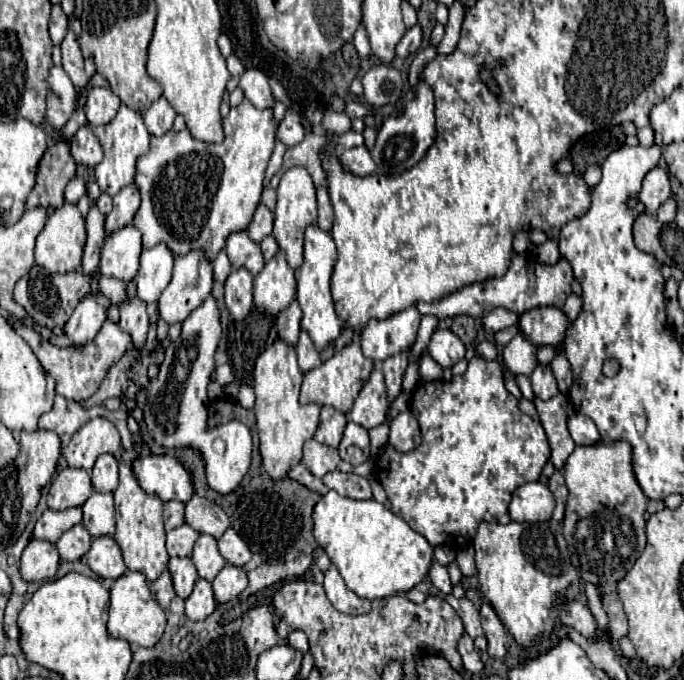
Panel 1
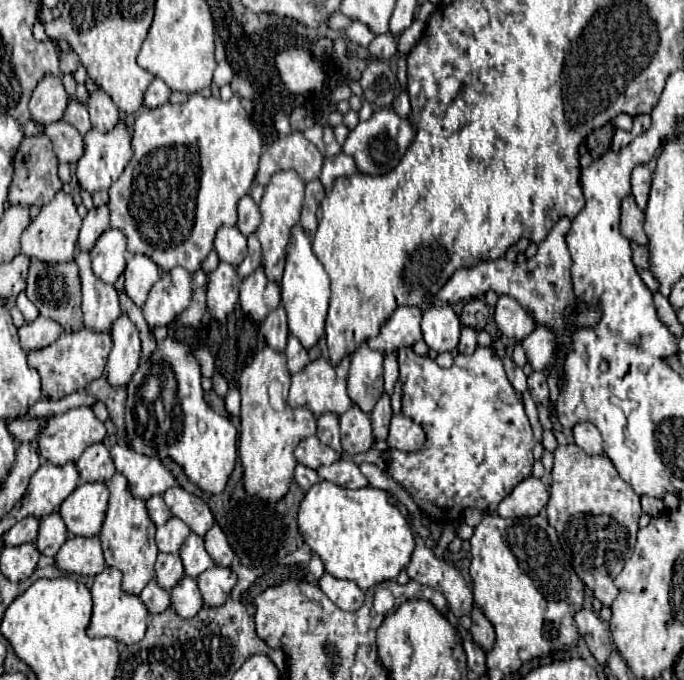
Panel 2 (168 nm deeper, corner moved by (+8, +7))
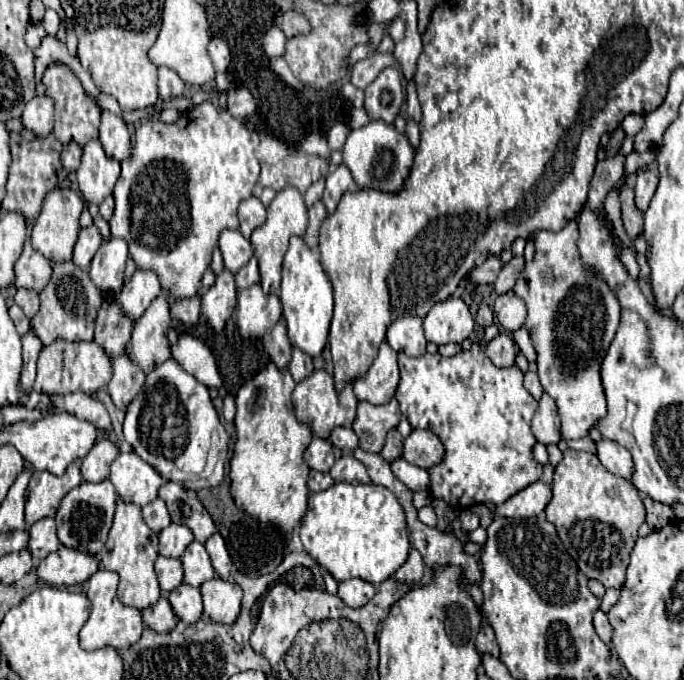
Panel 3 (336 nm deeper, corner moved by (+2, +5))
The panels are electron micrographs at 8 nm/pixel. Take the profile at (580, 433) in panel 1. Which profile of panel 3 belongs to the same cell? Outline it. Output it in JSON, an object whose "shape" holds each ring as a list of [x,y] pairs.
{"shape":[[[600,439],[596,443],[596,455],[600,459],[600,463],[614,475],[630,479],[632,475],[632,455],[628,455],[628,451],[624,447],[620,447],[618,443],[612,443],[608,439]]]}

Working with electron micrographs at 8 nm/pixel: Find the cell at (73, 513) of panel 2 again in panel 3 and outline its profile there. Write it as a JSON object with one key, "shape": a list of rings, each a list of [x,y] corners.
{"shape":[[[108,479],[100,483],[80,483],[80,487],[72,489],[64,499],[56,513],[56,525],[58,525],[58,539],[64,547],[88,551],[92,555],[98,555],[98,551],[104,547],[108,531],[112,527],[112,517],[116,509],[116,489]]]}

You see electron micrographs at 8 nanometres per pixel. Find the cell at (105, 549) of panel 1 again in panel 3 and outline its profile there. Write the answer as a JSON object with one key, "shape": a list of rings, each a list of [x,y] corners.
{"shape":[[[60,547],[58,551],[42,559],[42,563],[36,567],[36,573],[40,581],[62,587],[62,585],[84,583],[98,569],[100,569],[100,561],[96,555],[80,549]]]}

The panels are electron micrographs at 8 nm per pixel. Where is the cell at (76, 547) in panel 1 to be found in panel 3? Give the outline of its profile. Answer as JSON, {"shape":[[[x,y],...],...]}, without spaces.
{"shape":[[[54,517],[48,519],[40,519],[40,523],[34,523],[28,527],[30,531],[30,543],[28,549],[34,557],[34,561],[38,559],[46,559],[50,553],[60,549],[60,541],[56,535],[56,523]]]}

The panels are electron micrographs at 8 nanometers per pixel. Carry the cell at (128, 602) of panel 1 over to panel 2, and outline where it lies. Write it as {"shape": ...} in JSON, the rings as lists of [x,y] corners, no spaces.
{"shape":[[[106,567],[102,573],[94,577],[94,583],[90,587],[94,609],[92,609],[92,619],[86,633],[90,637],[112,637],[116,641],[132,645],[132,643],[138,643],[146,633],[148,611],[138,597],[128,595],[120,589],[120,581],[122,581],[122,573],[114,567]]]}

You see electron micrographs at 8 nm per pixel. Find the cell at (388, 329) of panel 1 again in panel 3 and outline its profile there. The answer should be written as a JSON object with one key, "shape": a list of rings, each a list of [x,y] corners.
{"shape":[[[416,315],[398,317],[386,333],[386,341],[394,351],[404,351],[410,357],[420,357],[426,353],[426,339],[422,329],[422,319]]]}

